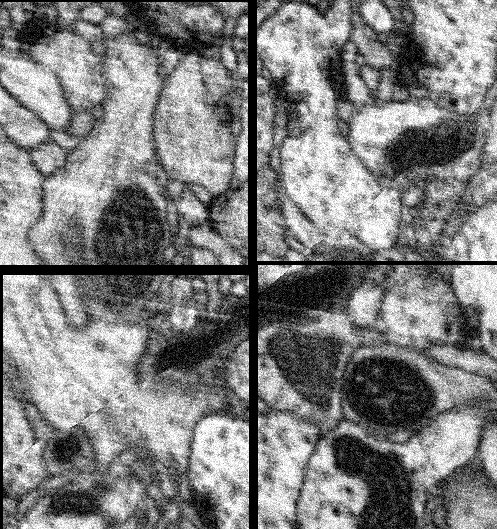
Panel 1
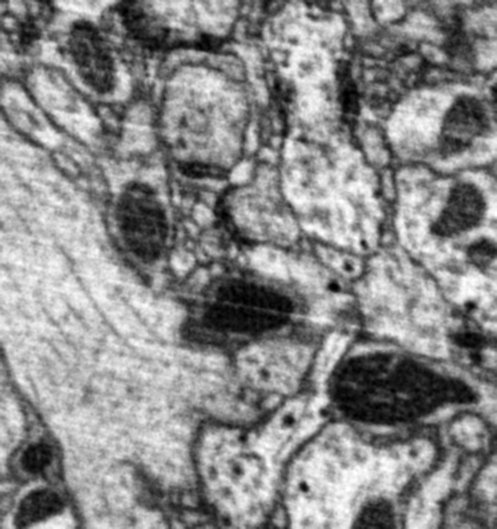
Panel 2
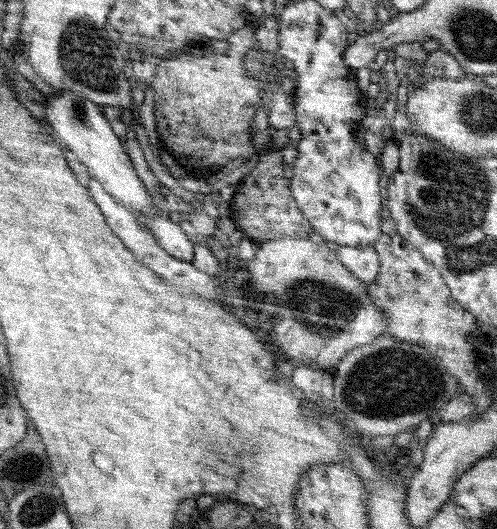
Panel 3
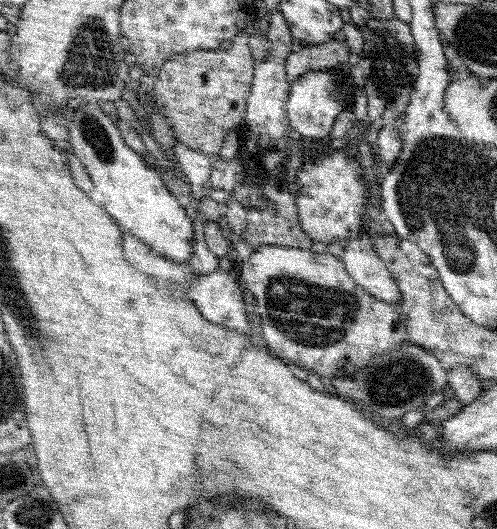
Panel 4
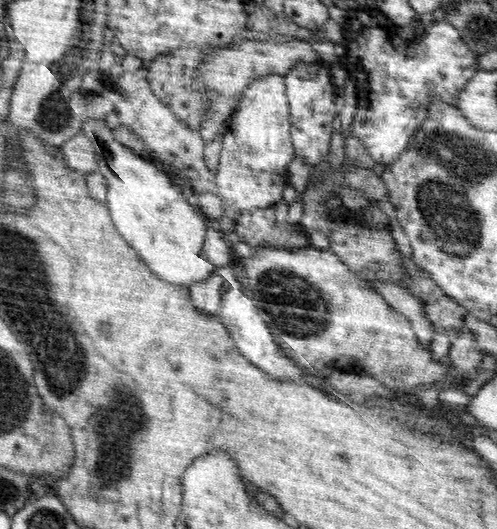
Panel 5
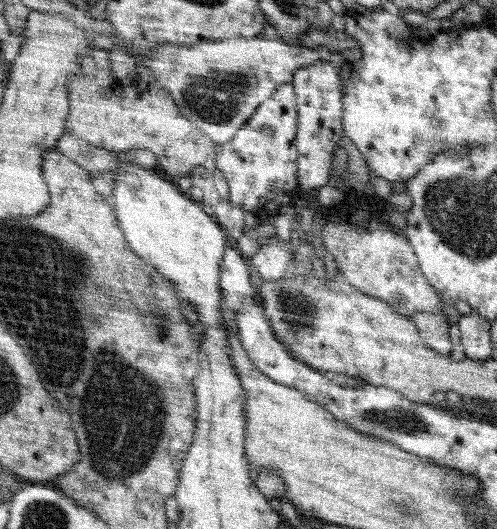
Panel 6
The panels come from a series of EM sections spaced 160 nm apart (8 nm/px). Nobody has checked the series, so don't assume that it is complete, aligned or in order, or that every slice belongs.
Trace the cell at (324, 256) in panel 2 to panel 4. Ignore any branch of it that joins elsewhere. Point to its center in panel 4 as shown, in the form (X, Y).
(360, 257)

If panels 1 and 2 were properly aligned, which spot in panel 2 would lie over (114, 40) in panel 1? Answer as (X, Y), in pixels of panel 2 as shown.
(121, 34)

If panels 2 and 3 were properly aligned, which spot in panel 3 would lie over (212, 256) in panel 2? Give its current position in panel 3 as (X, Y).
(214, 256)

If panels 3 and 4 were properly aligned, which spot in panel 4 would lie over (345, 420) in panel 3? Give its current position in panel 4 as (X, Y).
(348, 418)

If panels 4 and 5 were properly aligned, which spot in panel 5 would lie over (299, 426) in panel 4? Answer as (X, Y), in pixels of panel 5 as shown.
(306, 434)

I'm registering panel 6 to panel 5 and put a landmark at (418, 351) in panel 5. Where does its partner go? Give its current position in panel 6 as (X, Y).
(425, 359)

